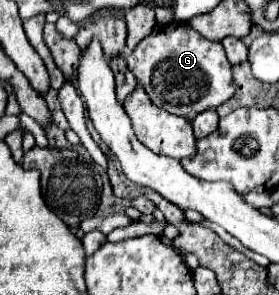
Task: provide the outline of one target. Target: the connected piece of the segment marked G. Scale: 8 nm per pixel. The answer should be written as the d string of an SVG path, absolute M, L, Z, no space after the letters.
M183 22L167 24L157 34L143 38L125 62L155 106L187 120L199 112L217 108L235 92L231 64L225 58L223 46L203 38Z

